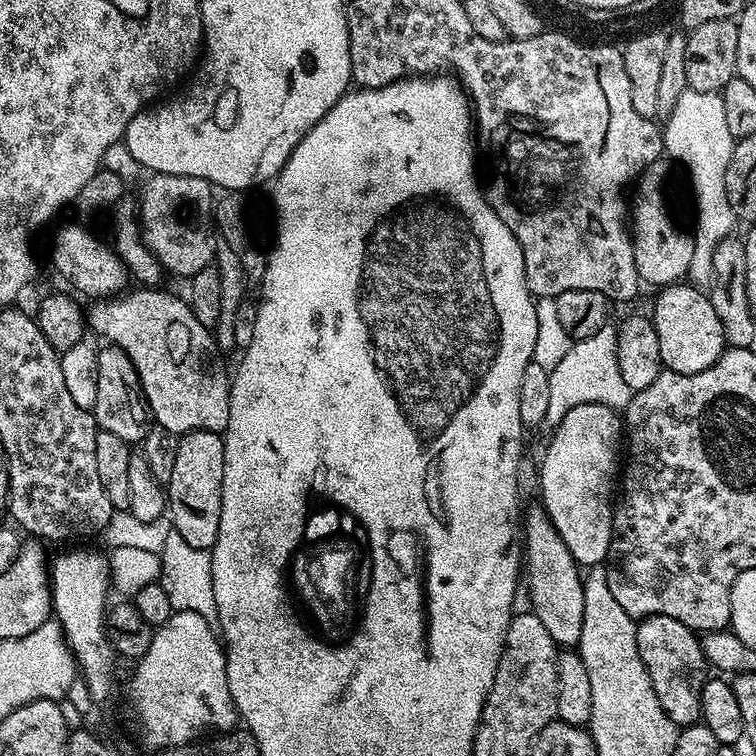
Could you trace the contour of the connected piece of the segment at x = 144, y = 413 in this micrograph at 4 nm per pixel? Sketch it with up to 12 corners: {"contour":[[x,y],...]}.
{"contour":[[101,347],[90,409],[101,432],[144,439],[148,403],[134,362]]}

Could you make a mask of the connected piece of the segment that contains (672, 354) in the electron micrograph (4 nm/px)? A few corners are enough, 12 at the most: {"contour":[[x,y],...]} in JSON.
{"contour":[[669,284],[650,311],[664,368],[698,374],[726,341],[709,293]]}

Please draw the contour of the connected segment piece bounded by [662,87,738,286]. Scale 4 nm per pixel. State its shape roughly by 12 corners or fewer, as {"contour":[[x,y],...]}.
{"contour":[[688,87],[663,121],[664,152],[688,167],[696,249],[687,279],[712,282],[738,227],[726,199],[734,139],[721,93]]}

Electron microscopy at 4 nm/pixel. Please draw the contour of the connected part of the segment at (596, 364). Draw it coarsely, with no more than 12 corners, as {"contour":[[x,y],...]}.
{"contour":[[617,325],[573,340],[550,372],[555,426],[574,406],[632,401]]}

